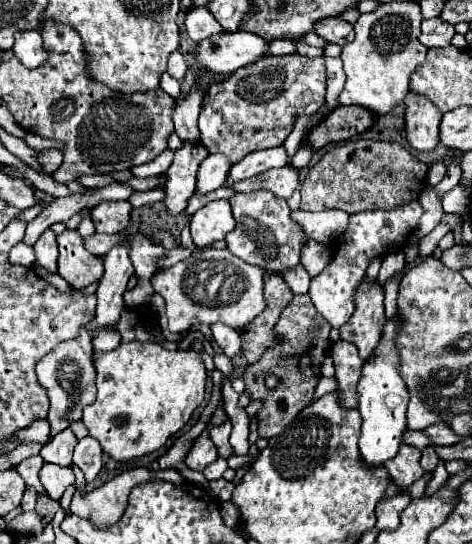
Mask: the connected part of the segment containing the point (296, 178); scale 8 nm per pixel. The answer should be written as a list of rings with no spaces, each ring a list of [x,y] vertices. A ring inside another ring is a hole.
[[[288,163],[284,167],[278,169],[268,169],[264,173],[258,173],[256,177],[248,179],[248,181],[240,181],[236,183],[232,189],[234,191],[252,191],[252,189],[268,189],[278,197],[288,199],[296,187],[300,183],[300,173]]]

